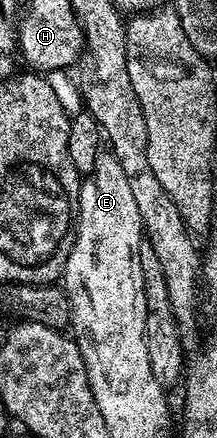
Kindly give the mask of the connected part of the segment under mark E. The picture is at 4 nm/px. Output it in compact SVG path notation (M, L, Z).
M101 153L92 174L87 175L80 183L80 195L74 215L74 233L64 258L62 285L72 305L70 326L73 331L80 326L86 330L86 334L74 332L74 336L90 336L90 326L98 326L100 330L104 330L102 326L112 326L114 330L118 326L136 326L136 320L140 320L140 310L146 312L144 273L140 263L140 238L142 242L143 234L144 223L140 220L134 192L130 192L130 180L126 180L126 172L122 172L122 164L115 154Z

